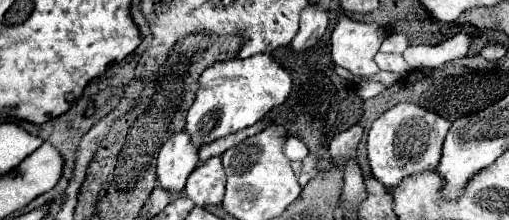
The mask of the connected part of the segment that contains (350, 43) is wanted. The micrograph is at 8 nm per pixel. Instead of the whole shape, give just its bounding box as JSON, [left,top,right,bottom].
[331,17,401,87]

